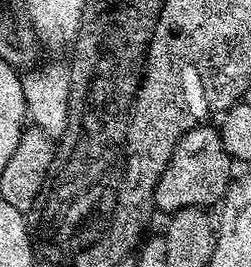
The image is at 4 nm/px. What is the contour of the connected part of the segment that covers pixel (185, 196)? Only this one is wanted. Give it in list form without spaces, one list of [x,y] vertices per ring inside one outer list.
[[[213,126],[193,128],[175,146],[171,162],[167,162],[167,170],[163,170],[155,186],[153,206],[158,213],[172,214],[184,208],[208,209],[209,204],[216,205],[225,199],[225,193],[234,179],[235,164],[223,146],[220,131],[209,127]]]

